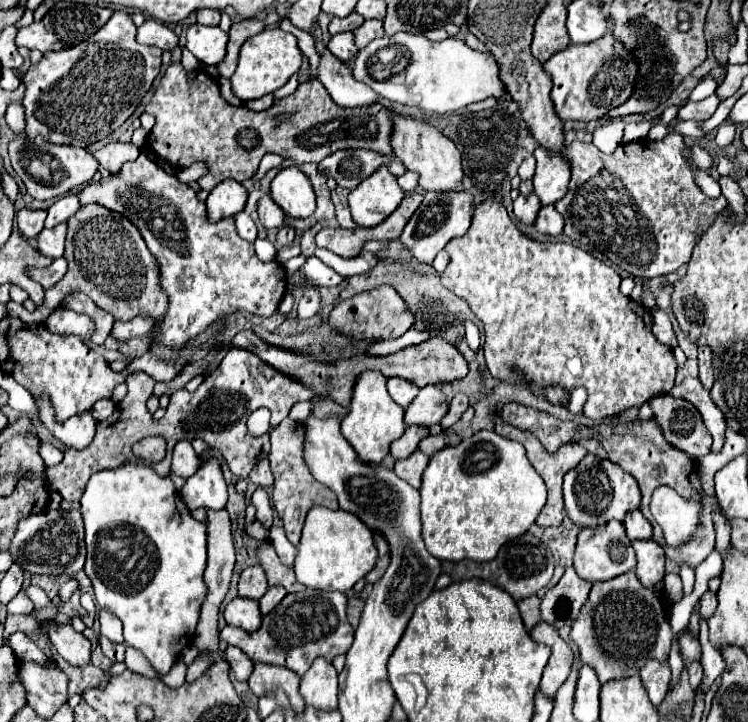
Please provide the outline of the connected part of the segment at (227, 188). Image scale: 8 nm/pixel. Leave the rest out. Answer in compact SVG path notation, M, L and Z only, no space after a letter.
M226 179L220 181L208 195L206 199L206 211L208 211L208 219L212 223L216 223L218 219L224 217L232 217L236 213L240 213L246 205L248 199L248 191L242 183L234 181L234 179Z

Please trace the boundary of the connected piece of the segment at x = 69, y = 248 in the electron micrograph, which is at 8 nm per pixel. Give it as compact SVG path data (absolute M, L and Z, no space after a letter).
M98 205L80 207L68 219L68 237L66 237L66 251L64 257L68 261L68 271L58 281L58 287L46 291L42 309L28 313L16 301L10 301L8 315L18 317L24 323L44 323L44 319L58 307L62 295L82 291L86 293L100 309L108 311L114 321L130 321L138 315L150 317L158 323L168 309L168 297L160 289L160 269L154 255L148 251L140 231L126 221L126 217L106 211Z

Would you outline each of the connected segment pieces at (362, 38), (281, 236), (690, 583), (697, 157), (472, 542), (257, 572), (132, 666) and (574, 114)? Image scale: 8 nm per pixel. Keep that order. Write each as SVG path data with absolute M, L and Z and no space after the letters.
M372 19L372 21L364 21L362 27L358 31L354 31L354 45L358 49L364 49L372 39L382 37L384 29L382 29L382 21Z
M282 227L282 229L278 231L278 235L276 235L276 243L278 243L278 247L288 247L288 245L294 243L294 239L296 239L296 231L294 231L294 227Z
M680 565L679 575L683 584L684 595L692 593L694 589L694 569L688 565Z
M698 145L692 147L692 159L694 159L694 163L696 163L700 169L704 169L704 171L708 171L710 165L712 165L712 157L710 157L702 147L698 147Z
M478 431L468 439L462 439L456 447L444 447L438 451L422 475L420 487L422 503L422 539L426 549L440 561L490 561L498 549L528 531L546 503L546 485L542 477L530 467L526 451L518 441L500 437L494 431Z
M260 565L248 567L242 571L240 581L238 581L238 595L248 597L248 599L260 599L268 591L266 575Z
M126 647L124 663L132 673L144 675L146 678L159 678L158 673L148 663L148 659L142 653L138 653L136 649L132 649L132 647Z
M608 31L604 37L584 45L568 45L552 55L544 69L552 77L552 101L560 119L594 121L610 109L626 103L638 81L638 61L634 55Z

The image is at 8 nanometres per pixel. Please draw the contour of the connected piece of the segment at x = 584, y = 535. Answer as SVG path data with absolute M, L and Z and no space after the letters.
M610 521L600 527L586 527L578 535L576 553L574 553L574 569L578 575L586 581L608 581L622 573L628 573L636 567L636 555L630 545L630 539L626 539L624 527L620 521Z

